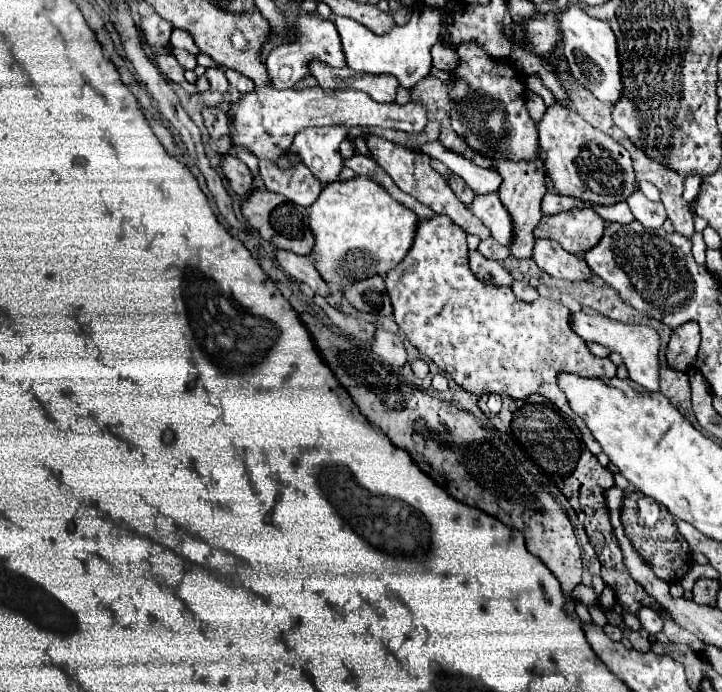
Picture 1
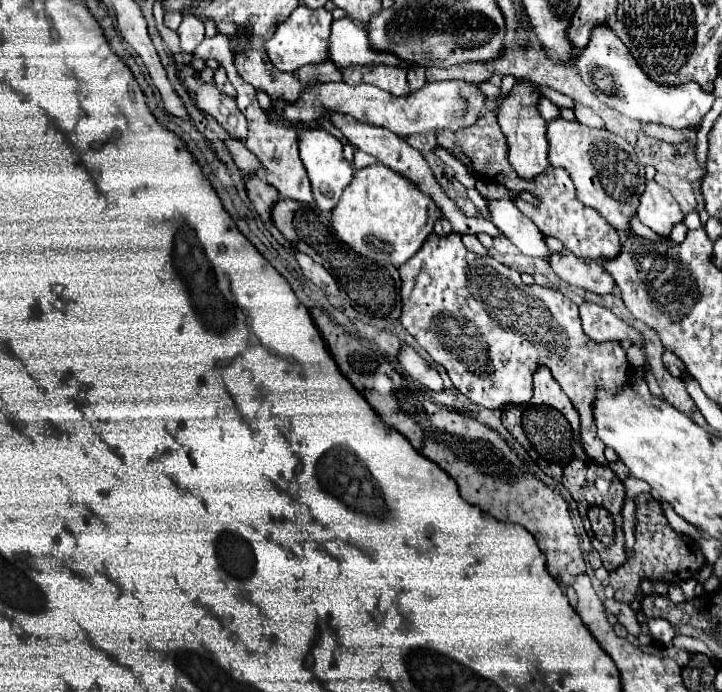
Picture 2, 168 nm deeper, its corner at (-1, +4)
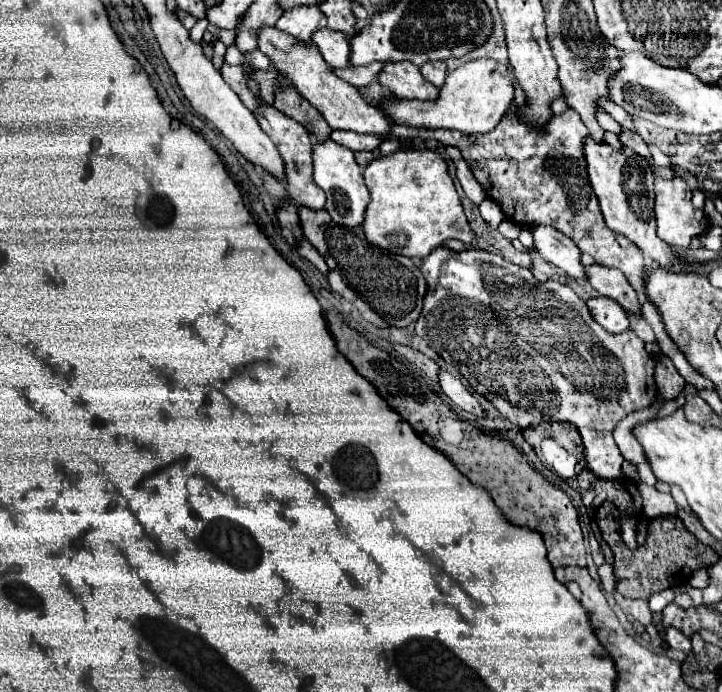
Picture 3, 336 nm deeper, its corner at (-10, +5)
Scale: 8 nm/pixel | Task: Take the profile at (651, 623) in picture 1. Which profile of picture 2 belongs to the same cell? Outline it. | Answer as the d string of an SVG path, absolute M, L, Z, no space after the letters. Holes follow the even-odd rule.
M651 618L647 624L649 624L649 632L653 640L657 640L663 646L671 646L675 638L675 628L669 622L665 622L663 618Z

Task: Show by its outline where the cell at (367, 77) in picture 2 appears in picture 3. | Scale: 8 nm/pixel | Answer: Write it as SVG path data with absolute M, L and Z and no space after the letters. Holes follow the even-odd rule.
M388 61L378 73L378 83L398 99L432 101L438 97L438 89L424 81L420 69L410 61Z

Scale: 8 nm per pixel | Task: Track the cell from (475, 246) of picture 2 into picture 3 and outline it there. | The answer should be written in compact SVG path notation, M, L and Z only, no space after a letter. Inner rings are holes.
M408 149L378 157L364 169L364 181L370 191L370 203L362 229L370 243L396 255L424 259L446 239L460 239L466 245L478 239L466 221L446 163L436 151Z

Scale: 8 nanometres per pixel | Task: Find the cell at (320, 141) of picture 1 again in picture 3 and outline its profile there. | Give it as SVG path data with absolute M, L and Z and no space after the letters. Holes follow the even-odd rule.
M326 139L322 143L314 143L312 159L314 159L314 181L326 193L324 209L330 213L334 221L338 221L338 225L344 225L344 227L360 225L366 205L370 201L370 195L362 179L362 169L354 159L354 151L332 139Z

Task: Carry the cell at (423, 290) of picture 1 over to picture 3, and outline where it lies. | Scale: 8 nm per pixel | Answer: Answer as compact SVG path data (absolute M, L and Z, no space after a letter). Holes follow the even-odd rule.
M444 245L436 247L424 261L422 261L422 267L420 267L426 283L428 283L428 291L426 291L426 297L424 297L424 309L416 321L416 335L422 337L436 353L440 353L442 357L446 357L444 361L452 363L462 377L468 379L468 383L476 389L478 395L486 397L500 413L502 417L506 417L508 421L512 421L514 425L518 425L520 429L526 429L530 427L532 423L540 423L540 421L550 421L550 419L556 419L556 421L572 421L580 435L582 435L582 441L584 441L584 449L586 449L586 463L588 463L588 469L602 477L602 479L618 479L622 475L620 471L620 465L622 465L622 455L612 439L612 431L616 427L616 423L620 419L624 419L628 413L632 411L638 411L638 409L644 409L646 405L650 405L650 401L654 401L654 397L658 395L656 391L656 385L654 385L654 363L652 363L652 357L646 353L644 349L644 341L636 337L634 331L626 329L624 333L618 333L618 335L610 335L606 333L590 315L586 303L566 285L566 283L558 283L558 281L546 281L546 283L540 283L532 277L530 269L524 269L524 267L518 267L514 263L508 263L504 257L500 255L492 255L488 251L482 251L482 249L464 249L464 251L452 251Z

